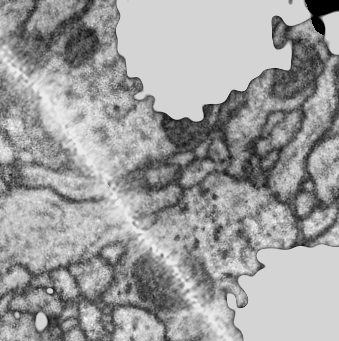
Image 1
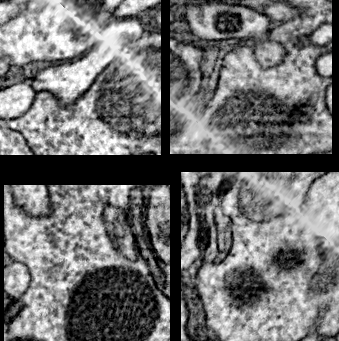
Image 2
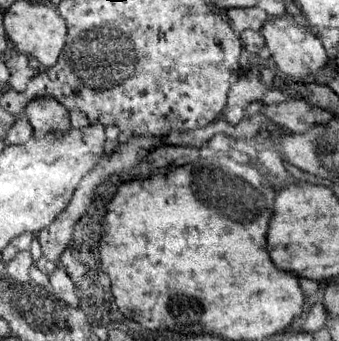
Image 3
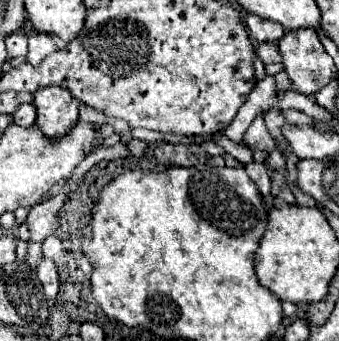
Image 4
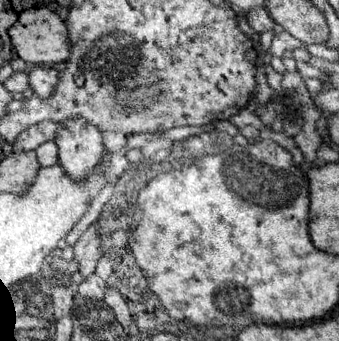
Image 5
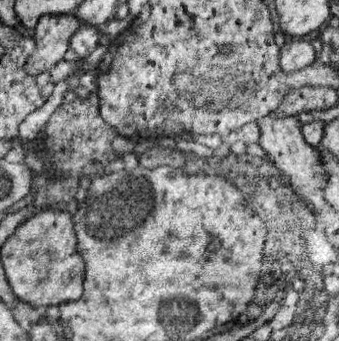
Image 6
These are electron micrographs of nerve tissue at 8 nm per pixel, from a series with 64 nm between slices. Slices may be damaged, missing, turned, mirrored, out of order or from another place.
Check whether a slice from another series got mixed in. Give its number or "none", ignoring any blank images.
2

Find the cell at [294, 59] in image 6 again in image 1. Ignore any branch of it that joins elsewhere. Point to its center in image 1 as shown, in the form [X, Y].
[90, 315]

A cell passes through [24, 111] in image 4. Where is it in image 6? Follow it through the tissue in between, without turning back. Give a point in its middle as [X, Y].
[311, 132]

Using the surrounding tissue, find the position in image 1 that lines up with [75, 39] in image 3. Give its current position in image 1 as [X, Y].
[160, 310]

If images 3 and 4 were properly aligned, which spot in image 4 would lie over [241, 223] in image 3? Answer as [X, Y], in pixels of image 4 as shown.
[232, 233]

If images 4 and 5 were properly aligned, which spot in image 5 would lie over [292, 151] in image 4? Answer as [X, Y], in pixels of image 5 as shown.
[313, 109]

